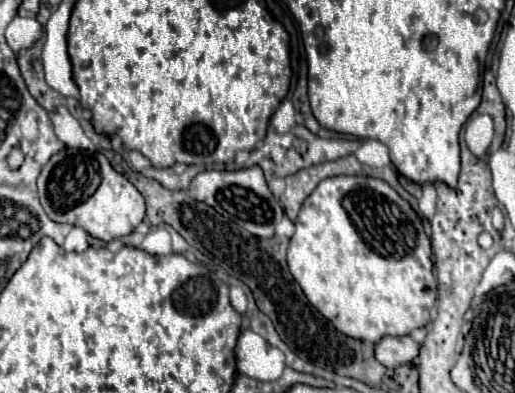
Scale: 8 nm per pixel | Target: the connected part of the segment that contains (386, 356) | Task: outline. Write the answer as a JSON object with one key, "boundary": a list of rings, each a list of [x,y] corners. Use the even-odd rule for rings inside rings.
{"boundary":[[[407,335],[405,337],[383,337],[375,347],[377,359],[389,369],[397,369],[399,365],[411,363],[417,357],[417,351],[419,351],[419,343],[415,343]]]}

